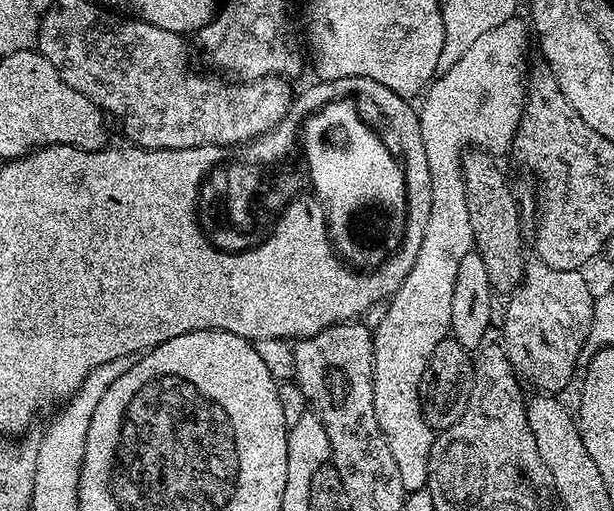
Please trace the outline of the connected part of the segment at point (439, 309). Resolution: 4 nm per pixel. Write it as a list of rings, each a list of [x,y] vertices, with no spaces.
[[[500,24],[499,27],[481,33],[477,41],[473,41],[463,50],[458,61],[446,68],[426,88],[422,96],[423,107],[418,108],[421,146],[423,155],[427,158],[426,178],[432,185],[432,208],[425,225],[424,239],[415,251],[415,259],[410,260],[410,270],[388,300],[388,307],[372,334],[373,413],[384,444],[392,455],[391,463],[394,472],[401,479],[404,492],[417,493],[426,486],[428,457],[431,455],[435,435],[433,429],[423,420],[419,384],[433,349],[450,332],[452,295],[455,292],[457,273],[456,267],[453,266],[454,258],[467,250],[469,216],[463,209],[462,188],[459,186],[459,174],[455,171],[453,161],[463,155],[467,147],[477,143],[483,143],[483,147],[490,149],[492,153],[510,152],[515,127],[519,124],[519,116],[523,114],[525,102],[525,69],[523,73],[523,59],[519,55],[522,54],[517,45],[516,34],[512,33],[509,27]]]

